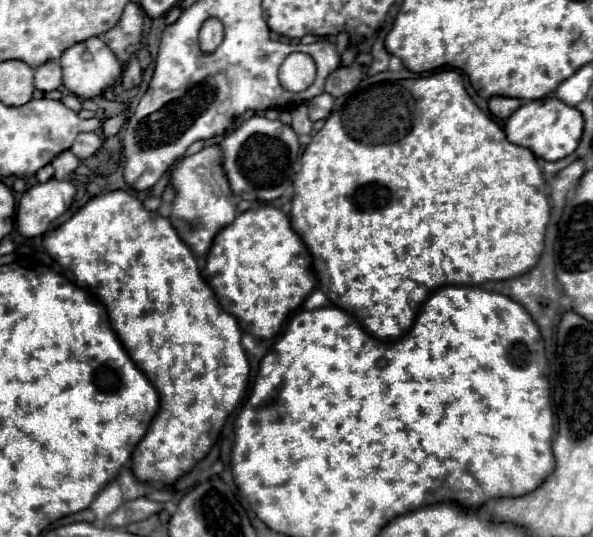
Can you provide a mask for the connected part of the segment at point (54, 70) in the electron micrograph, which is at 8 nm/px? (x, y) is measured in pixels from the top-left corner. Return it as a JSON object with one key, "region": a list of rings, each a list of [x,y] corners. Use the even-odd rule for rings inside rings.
{"region":[[[46,61],[40,67],[36,67],[36,77],[34,77],[34,87],[48,93],[54,91],[62,85],[62,71],[60,71],[60,61]]]}

